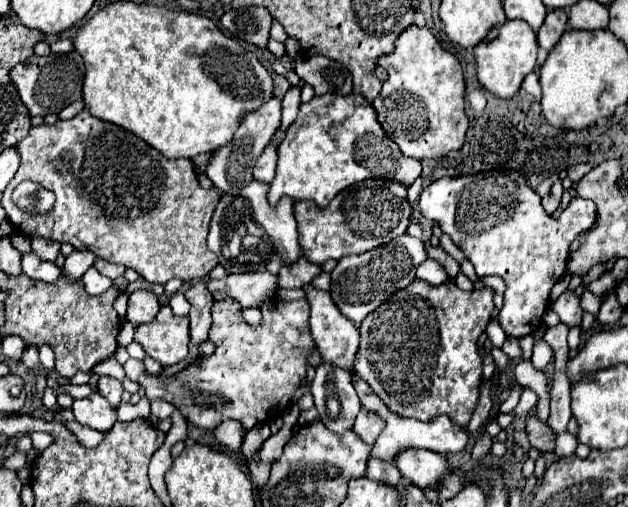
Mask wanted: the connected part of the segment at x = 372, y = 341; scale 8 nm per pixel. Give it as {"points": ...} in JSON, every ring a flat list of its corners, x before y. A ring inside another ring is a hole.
{"points":[[415,279,407,289,393,293,359,325,361,341,353,361,353,373,359,375,387,405,387,409,399,417,429,421,445,413,455,423,467,425,479,399,483,371,477,341,485,331,493,309,493,289,461,291,455,281,429,285,421,279]]}

